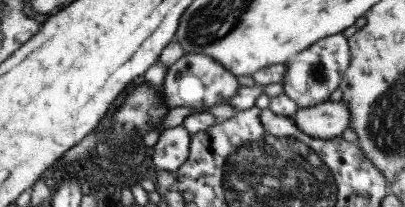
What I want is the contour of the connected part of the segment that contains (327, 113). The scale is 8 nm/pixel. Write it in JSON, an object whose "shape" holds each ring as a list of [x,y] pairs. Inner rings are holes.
{"shape":[[[342,101],[325,103],[310,108],[298,108],[291,116],[294,126],[313,139],[335,139],[348,128],[350,115]]]}

